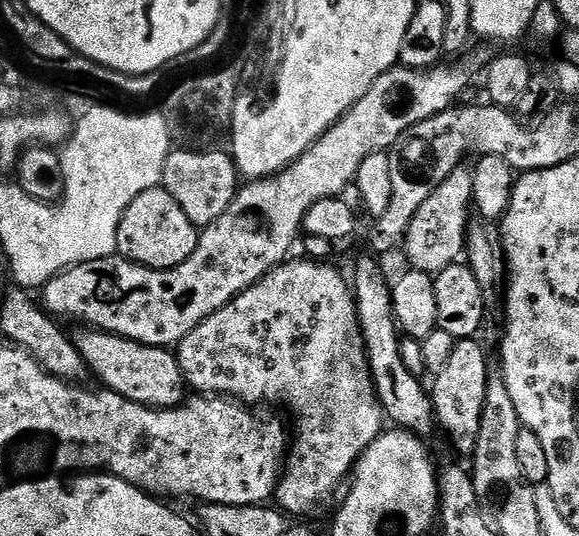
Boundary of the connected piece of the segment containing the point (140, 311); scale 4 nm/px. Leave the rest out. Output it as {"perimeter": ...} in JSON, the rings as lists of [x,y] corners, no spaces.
{"perimeter":[[[400,64],[394,66],[393,69],[386,72],[383,76],[379,76],[379,80],[375,80],[375,84],[371,84],[371,88],[367,88],[363,100],[359,100],[354,104],[315,145],[311,148],[307,148],[307,152],[303,152],[303,156],[299,156],[297,162],[291,163],[286,170],[281,171],[280,174],[273,174],[270,178],[255,178],[246,181],[244,185],[238,189],[230,207],[227,208],[214,223],[200,231],[195,252],[191,252],[191,256],[187,256],[187,260],[183,260],[183,264],[179,264],[175,268],[167,268],[166,270],[153,270],[150,266],[141,266],[137,262],[129,261],[127,258],[114,256],[104,258],[103,260],[91,260],[87,264],[72,266],[69,270],[64,270],[63,273],[55,275],[43,288],[43,295],[45,294],[45,302],[43,298],[44,309],[48,311],[50,315],[56,316],[58,319],[74,318],[75,321],[81,322],[77,324],[84,324],[86,327],[95,330],[106,330],[108,334],[118,334],[124,338],[142,342],[145,346],[176,347],[183,340],[183,336],[187,336],[187,332],[191,332],[191,328],[199,328],[199,324],[203,324],[203,320],[207,320],[207,316],[219,312],[219,308],[223,308],[223,304],[235,300],[235,296],[239,296],[247,288],[251,288],[259,280],[263,280],[263,276],[267,276],[267,272],[271,272],[275,267],[280,266],[282,262],[286,261],[286,259],[292,255],[289,253],[292,252],[293,245],[296,247],[299,239],[302,237],[307,212],[311,212],[311,208],[315,204],[319,204],[319,200],[342,197],[342,195],[346,193],[344,190],[347,189],[348,186],[350,189],[350,187],[356,183],[360,165],[363,164],[369,156],[373,153],[388,151],[389,147],[395,144],[395,140],[399,140],[399,136],[403,132],[407,132],[407,128],[411,128],[431,116],[442,114],[443,111],[450,109],[450,107],[458,101],[460,93],[463,92],[465,86],[470,85],[470,82],[471,78],[465,75],[465,70],[461,66],[442,64],[440,66],[432,66],[430,70],[408,70],[406,66]]]}

